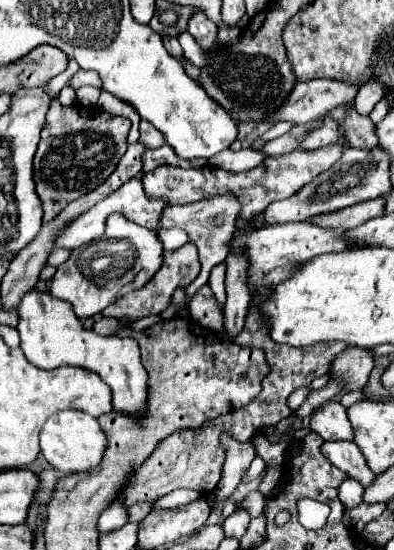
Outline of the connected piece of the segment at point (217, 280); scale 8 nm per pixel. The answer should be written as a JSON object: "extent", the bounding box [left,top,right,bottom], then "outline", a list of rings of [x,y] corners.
{"extent":[208,264,226,309],"outline":[[[219,264],[215,266],[209,276],[208,284],[219,304],[219,306],[224,309],[224,304],[226,302],[226,291],[225,291],[225,273],[226,265]]]}

